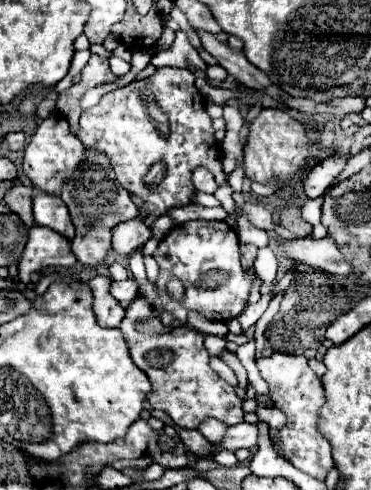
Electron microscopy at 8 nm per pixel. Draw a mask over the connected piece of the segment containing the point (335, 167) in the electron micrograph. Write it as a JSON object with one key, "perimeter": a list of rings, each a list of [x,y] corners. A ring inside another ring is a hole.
{"perimeter":[[[338,152],[334,158],[322,160],[316,166],[312,166],[312,170],[306,174],[306,178],[302,178],[302,186],[304,186],[304,194],[308,198],[320,198],[326,188],[330,188],[332,180],[344,170],[348,158],[344,152]]]}

